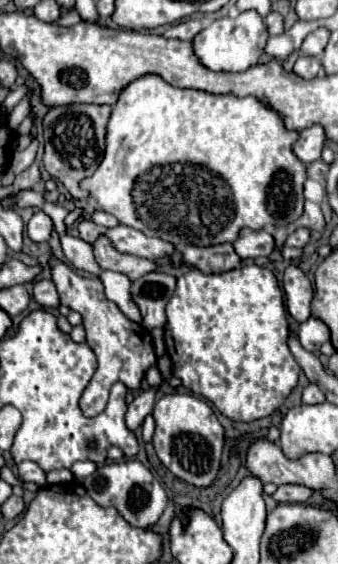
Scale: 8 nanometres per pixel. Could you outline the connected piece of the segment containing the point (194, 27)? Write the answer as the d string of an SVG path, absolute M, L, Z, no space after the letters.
M187 19L183 23L171 25L163 37L167 39L183 39L183 41L191 41L197 33L201 31L201 23L197 19Z

